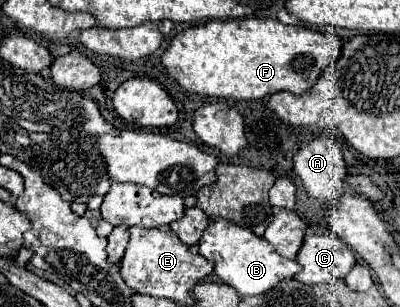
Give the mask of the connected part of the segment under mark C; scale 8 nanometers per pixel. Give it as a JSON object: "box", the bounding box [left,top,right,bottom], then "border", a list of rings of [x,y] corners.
{"box":[295,235,355,283],"border":[[[309,235],[297,253],[301,273],[295,277],[301,283],[327,283],[345,277],[355,265],[355,255],[337,235]]]}

